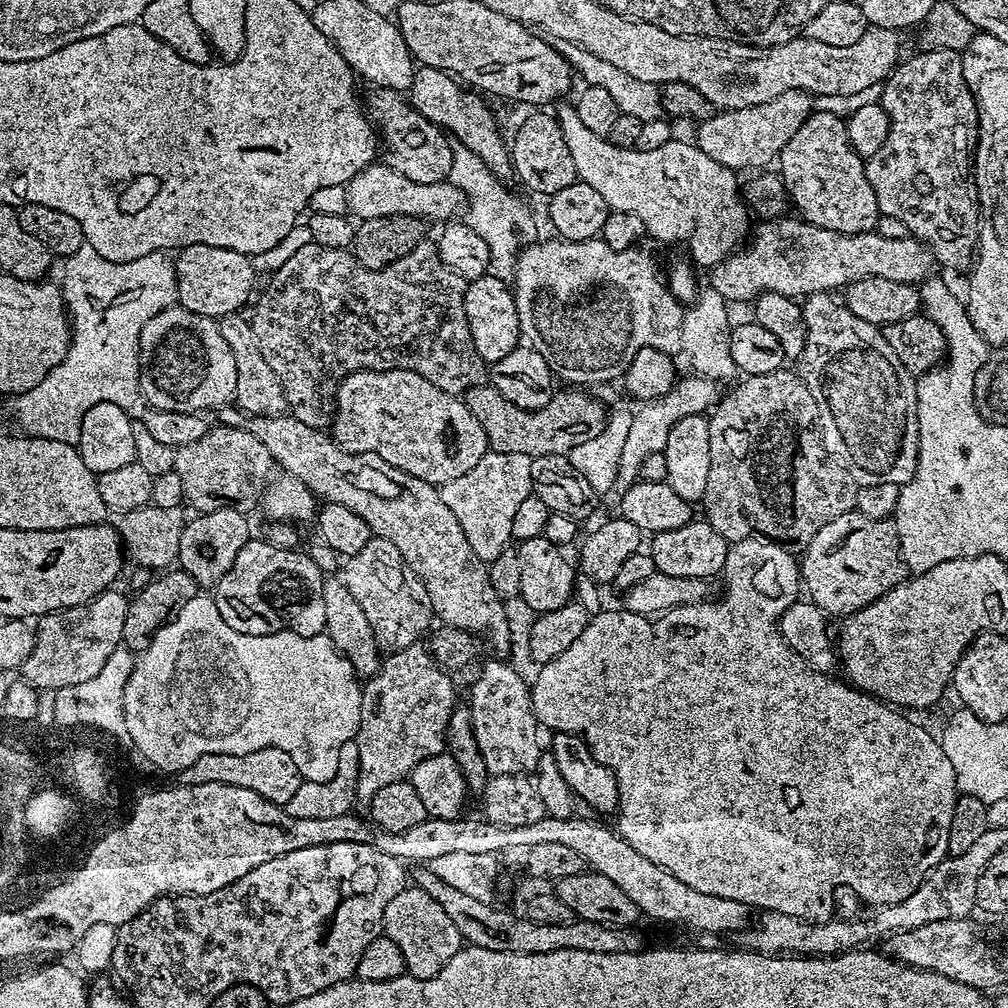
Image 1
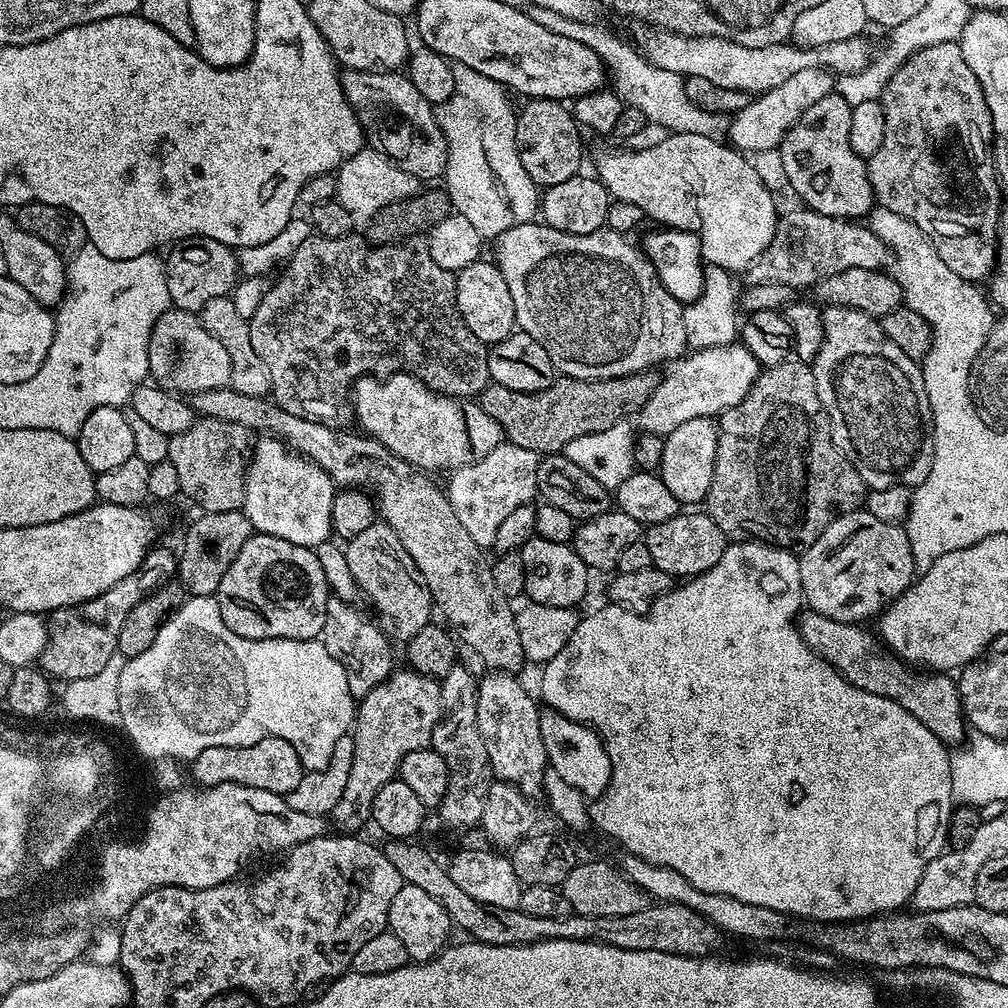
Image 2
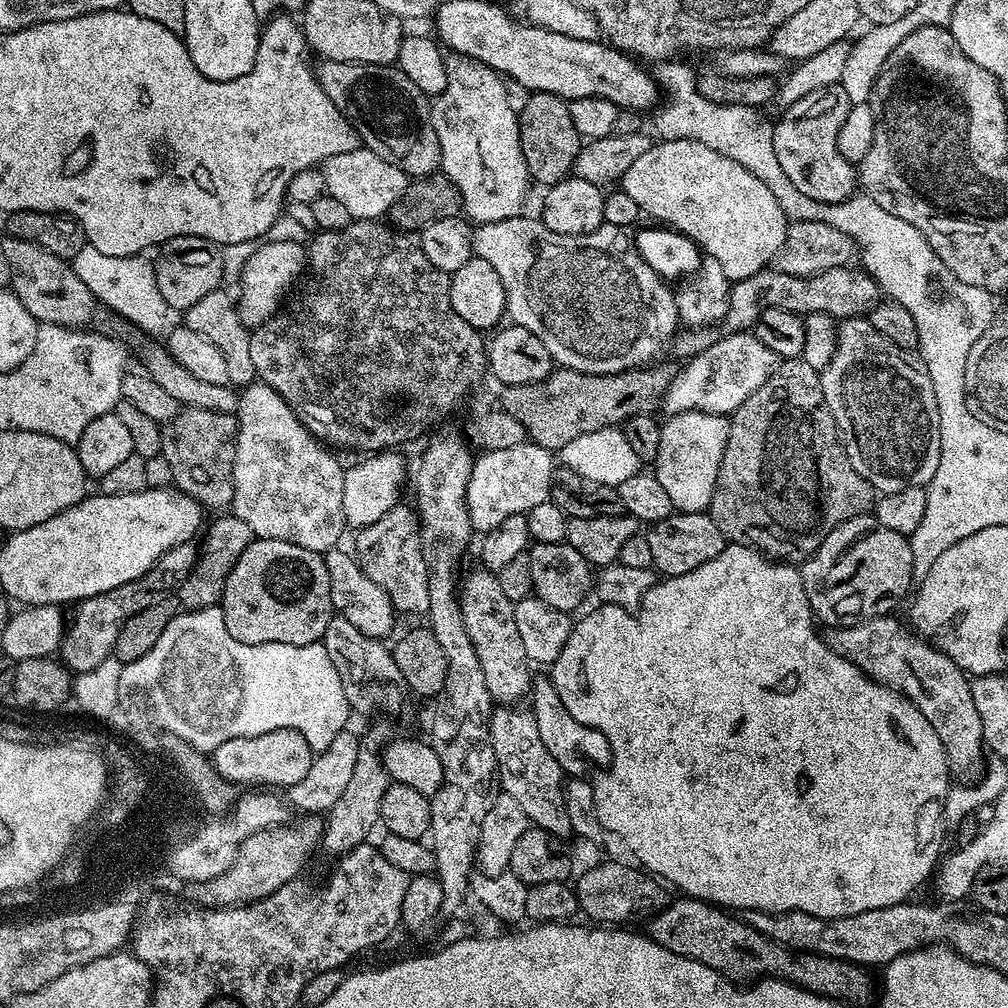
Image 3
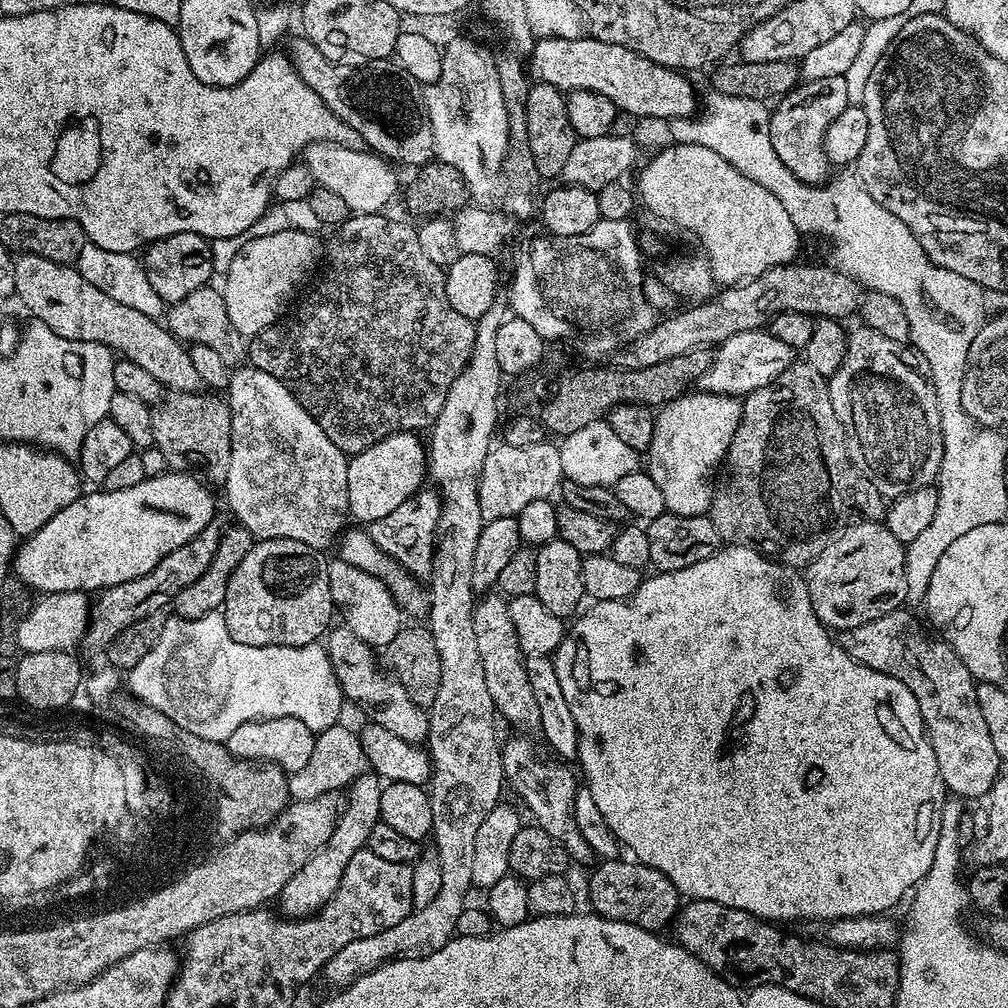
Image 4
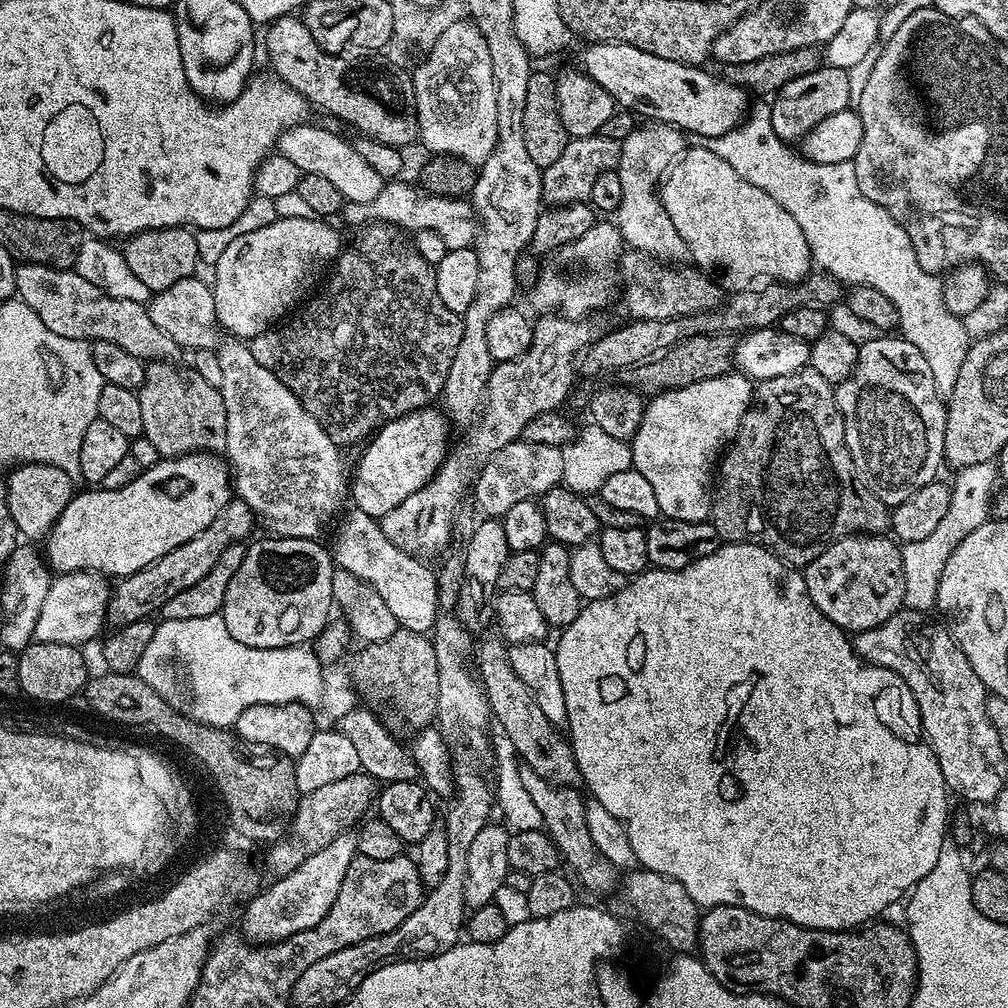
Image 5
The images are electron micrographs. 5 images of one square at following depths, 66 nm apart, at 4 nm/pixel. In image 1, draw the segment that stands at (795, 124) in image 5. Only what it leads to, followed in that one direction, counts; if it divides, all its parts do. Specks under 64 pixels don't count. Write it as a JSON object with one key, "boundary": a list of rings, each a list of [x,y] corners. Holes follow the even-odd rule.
{"boundary":[[[825,110],[809,114],[778,157],[784,185],[795,207],[797,204],[804,211],[800,211],[803,219],[848,235],[871,232],[881,219],[874,186],[866,178],[865,163],[865,157],[858,155],[850,142],[845,117]]]}

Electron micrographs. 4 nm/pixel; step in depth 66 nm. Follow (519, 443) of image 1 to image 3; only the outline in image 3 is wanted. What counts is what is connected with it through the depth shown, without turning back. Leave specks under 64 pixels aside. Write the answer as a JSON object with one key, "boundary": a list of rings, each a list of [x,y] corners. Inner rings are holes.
{"boundary":[[[653,362],[642,368],[627,368],[618,374],[582,374],[557,367],[537,384],[510,384],[503,389],[499,407],[522,422],[524,435],[531,443],[558,450],[582,434],[623,425],[635,416],[655,413],[663,405],[677,365]]]}

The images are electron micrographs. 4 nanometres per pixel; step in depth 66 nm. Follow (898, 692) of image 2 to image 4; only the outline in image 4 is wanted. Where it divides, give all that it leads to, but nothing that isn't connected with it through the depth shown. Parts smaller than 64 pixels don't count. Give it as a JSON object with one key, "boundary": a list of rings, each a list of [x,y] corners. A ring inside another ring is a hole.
{"boundary":[[[901,606],[890,614],[882,614],[882,618],[874,618],[874,622],[862,622],[862,626],[843,629],[839,633],[838,642],[844,647],[846,654],[854,658],[854,662],[870,666],[870,670],[890,674],[890,678],[898,678],[898,682],[902,682],[902,686],[906,686],[914,694],[914,698],[918,698],[918,710],[924,719],[924,730],[928,733],[934,758],[938,758],[938,774],[942,774],[945,789],[953,797],[963,798],[968,802],[975,796],[987,797],[996,777],[1001,775],[1002,765],[998,750],[994,750],[994,741],[990,739],[990,730],[986,730],[986,721],[982,719],[982,706],[978,706],[977,681],[973,680],[970,670],[962,666],[962,658],[954,654],[952,647],[935,635],[927,636],[924,633],[925,625],[920,625],[906,609],[907,607]]]}

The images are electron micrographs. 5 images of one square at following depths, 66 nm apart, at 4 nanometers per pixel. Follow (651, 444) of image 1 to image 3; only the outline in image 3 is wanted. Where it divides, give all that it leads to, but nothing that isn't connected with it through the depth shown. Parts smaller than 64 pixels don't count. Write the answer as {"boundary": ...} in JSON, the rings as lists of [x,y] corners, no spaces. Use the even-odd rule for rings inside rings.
{"boundary":[[[751,331],[734,332],[721,335],[714,346],[702,350],[702,354],[692,357],[683,367],[666,390],[663,411],[672,416],[680,416],[683,412],[731,414],[758,390],[758,386],[762,386],[762,382],[776,373],[778,357],[774,350],[766,350]]]}

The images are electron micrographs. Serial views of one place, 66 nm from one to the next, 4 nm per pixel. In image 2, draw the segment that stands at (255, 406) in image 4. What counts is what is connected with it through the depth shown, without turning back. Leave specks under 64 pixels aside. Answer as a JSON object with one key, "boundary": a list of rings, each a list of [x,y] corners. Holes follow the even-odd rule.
{"boundary":[[[264,434],[261,440],[255,441],[248,462],[248,473],[244,476],[244,516],[252,523],[253,529],[261,536],[282,538],[286,542],[294,542],[294,546],[302,546],[316,550],[320,544],[333,539],[332,511],[334,498],[338,488],[332,483],[330,474],[322,470],[313,460],[307,460],[299,452],[290,450],[283,439],[272,434]]]}

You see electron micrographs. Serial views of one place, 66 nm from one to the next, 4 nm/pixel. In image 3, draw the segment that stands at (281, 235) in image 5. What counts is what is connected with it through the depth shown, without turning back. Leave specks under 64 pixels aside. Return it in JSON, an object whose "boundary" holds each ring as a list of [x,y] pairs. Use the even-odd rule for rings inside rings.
{"boundary":[[[267,241],[261,243],[260,246],[261,248],[256,253],[252,252],[249,255],[238,283],[240,317],[250,330],[256,328],[259,324],[264,324],[271,316],[275,316],[277,312],[281,311],[288,287],[296,279],[298,279],[297,281],[301,279],[306,268],[306,248],[303,243]]]}

